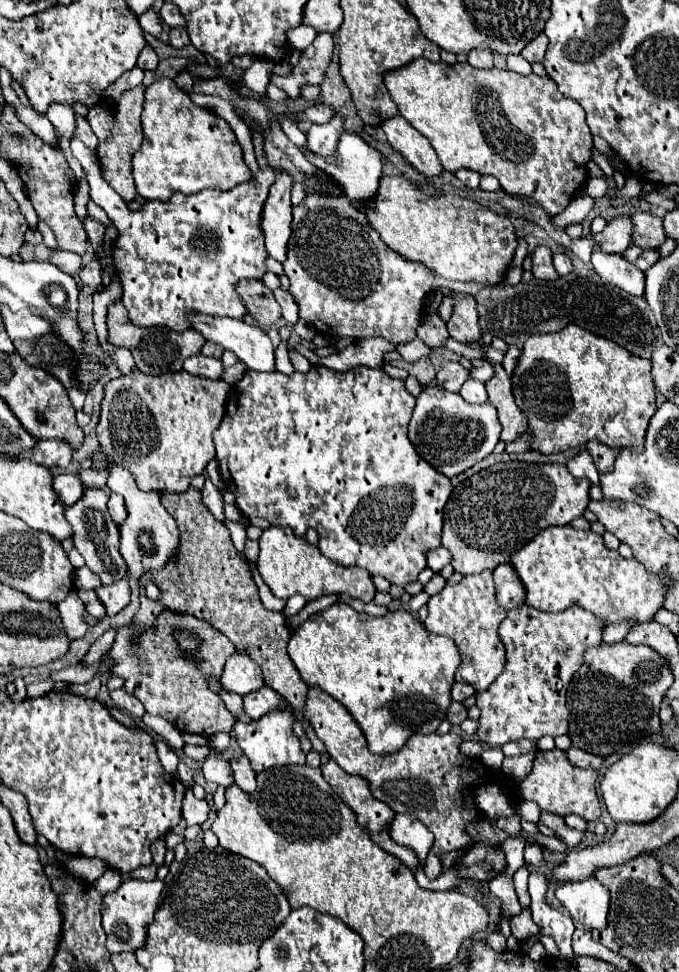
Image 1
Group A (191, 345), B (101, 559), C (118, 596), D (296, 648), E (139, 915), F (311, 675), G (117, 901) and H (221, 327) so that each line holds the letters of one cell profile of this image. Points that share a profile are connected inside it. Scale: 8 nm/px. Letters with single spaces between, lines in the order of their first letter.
A
B
C
D F
E G
H

